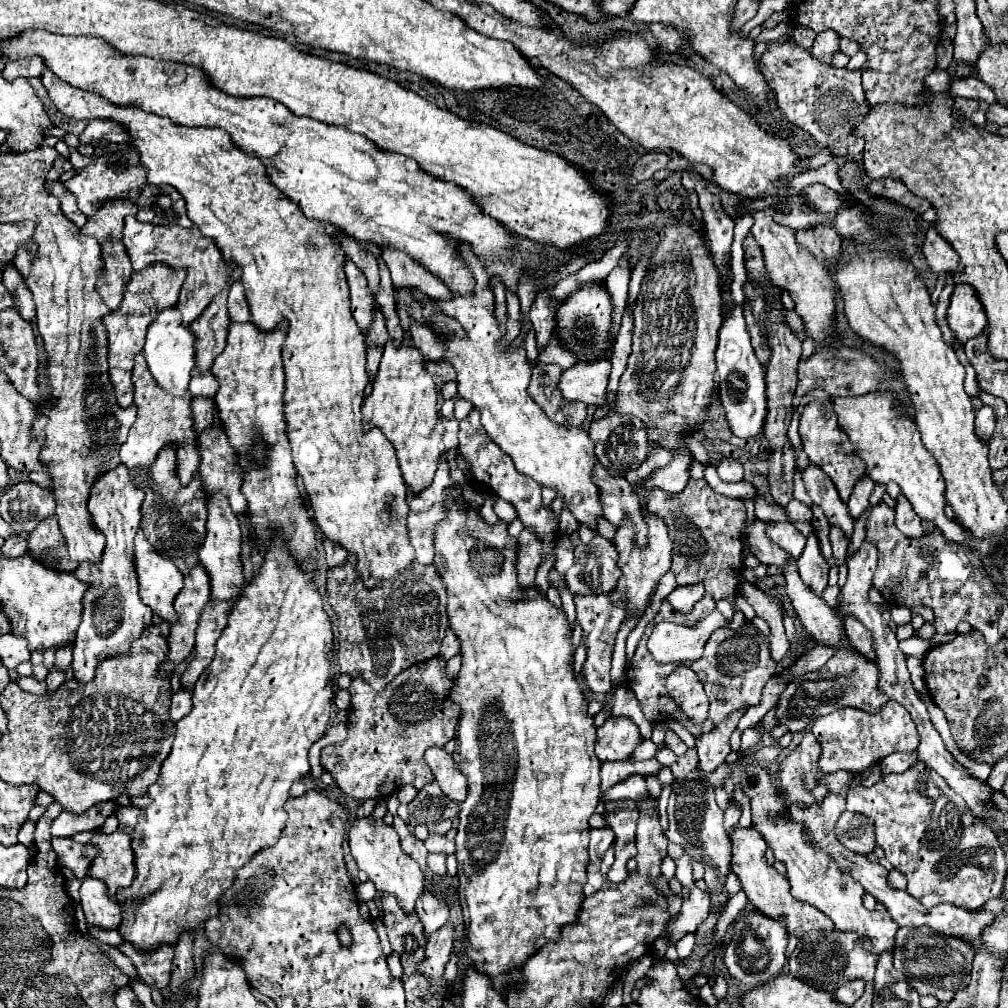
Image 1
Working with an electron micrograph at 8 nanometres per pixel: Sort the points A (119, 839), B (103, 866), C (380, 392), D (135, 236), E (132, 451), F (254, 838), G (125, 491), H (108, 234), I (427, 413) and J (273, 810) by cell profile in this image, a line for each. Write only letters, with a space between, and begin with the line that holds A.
A B
C I
D
E
F J
G
H

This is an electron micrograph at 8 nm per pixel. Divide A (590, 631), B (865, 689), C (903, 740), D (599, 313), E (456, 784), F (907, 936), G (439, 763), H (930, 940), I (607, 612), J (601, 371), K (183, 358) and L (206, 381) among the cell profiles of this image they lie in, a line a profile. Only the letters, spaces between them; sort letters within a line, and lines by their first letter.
A I
B
C
D
E G
F H
J
K
L

